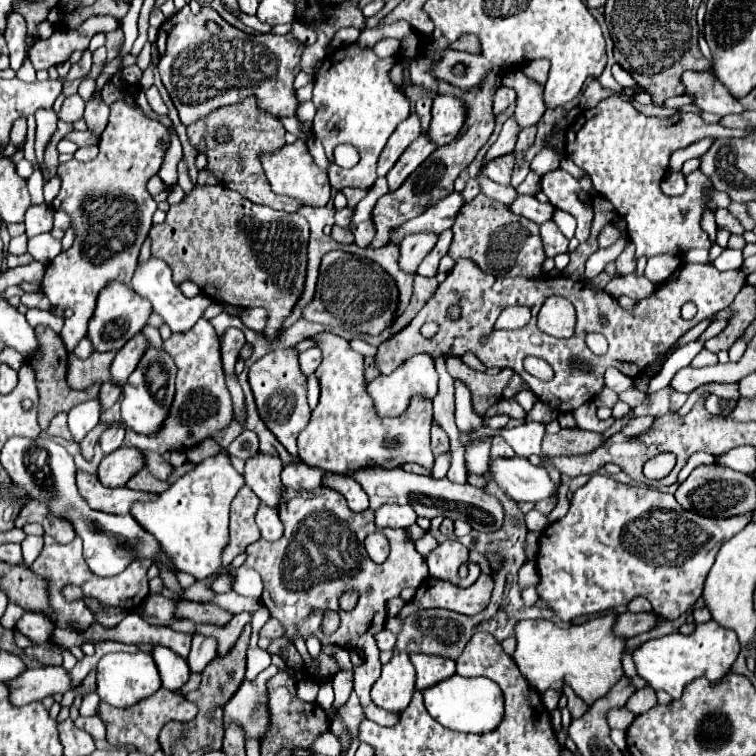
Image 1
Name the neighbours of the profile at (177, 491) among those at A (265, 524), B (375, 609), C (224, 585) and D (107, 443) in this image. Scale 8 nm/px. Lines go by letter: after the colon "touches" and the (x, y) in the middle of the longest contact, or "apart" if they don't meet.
A: apart
B: touches (259, 575)
C: touches (231, 579)
D: apart

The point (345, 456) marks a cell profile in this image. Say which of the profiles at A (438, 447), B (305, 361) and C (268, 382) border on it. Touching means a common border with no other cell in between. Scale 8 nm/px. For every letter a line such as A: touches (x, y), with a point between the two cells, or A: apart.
A: touches (430, 428)
B: touches (322, 357)
C: touches (300, 431)

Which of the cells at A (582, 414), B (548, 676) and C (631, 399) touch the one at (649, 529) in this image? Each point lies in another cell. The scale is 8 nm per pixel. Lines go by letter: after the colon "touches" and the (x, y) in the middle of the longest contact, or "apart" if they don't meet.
A: apart
B: touches (602, 613)
C: apart

